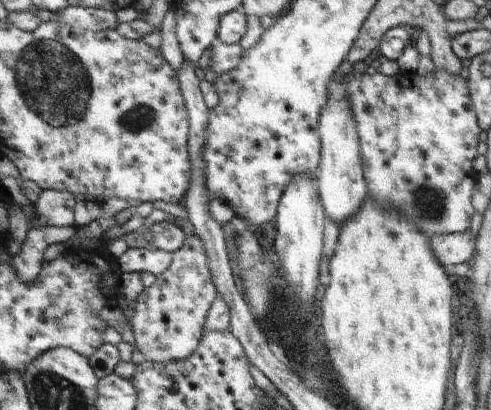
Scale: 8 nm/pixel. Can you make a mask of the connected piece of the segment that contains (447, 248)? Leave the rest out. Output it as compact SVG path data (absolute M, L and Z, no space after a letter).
M469 231L461 235L433 235L429 237L429 247L435 261L443 269L449 269L451 265L469 263L473 259L475 237L471 237Z

